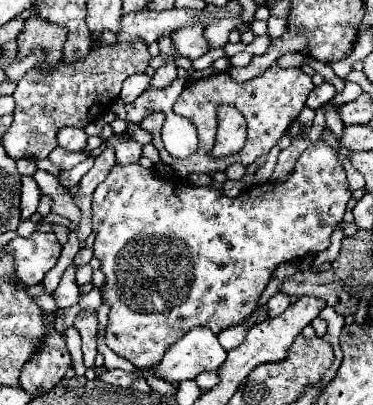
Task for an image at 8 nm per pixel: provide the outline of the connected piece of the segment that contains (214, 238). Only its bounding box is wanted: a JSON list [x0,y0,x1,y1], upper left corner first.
[92,139,352,369]

